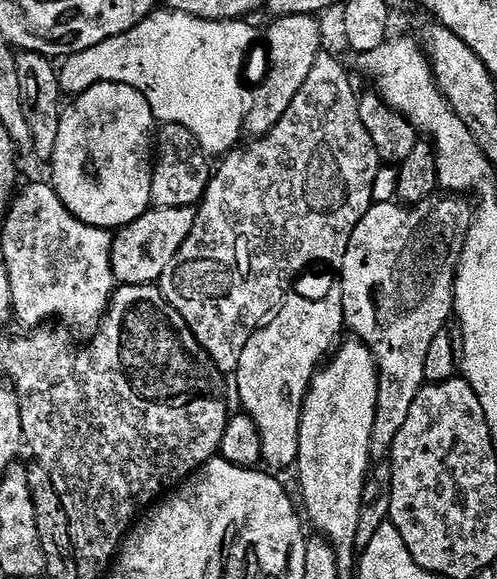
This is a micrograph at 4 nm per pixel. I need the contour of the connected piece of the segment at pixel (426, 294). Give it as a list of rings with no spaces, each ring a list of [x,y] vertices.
[[[435,194],[421,200],[419,204],[405,205],[401,202],[388,204],[373,203],[370,209],[360,218],[360,222],[352,230],[346,252],[340,261],[342,268],[342,318],[347,329],[350,328],[355,337],[361,340],[370,353],[374,355],[374,363],[377,364],[378,374],[378,417],[374,419],[374,430],[370,434],[370,447],[375,453],[385,453],[394,445],[396,434],[400,426],[404,426],[404,418],[408,418],[408,410],[416,398],[416,394],[427,383],[424,374],[424,358],[428,356],[428,346],[432,344],[432,338],[436,338],[438,332],[447,327],[446,319],[451,319],[454,310],[454,269],[458,267],[458,258],[462,241],[464,239],[464,225],[471,219],[472,208],[465,204],[463,197],[458,194]]]

